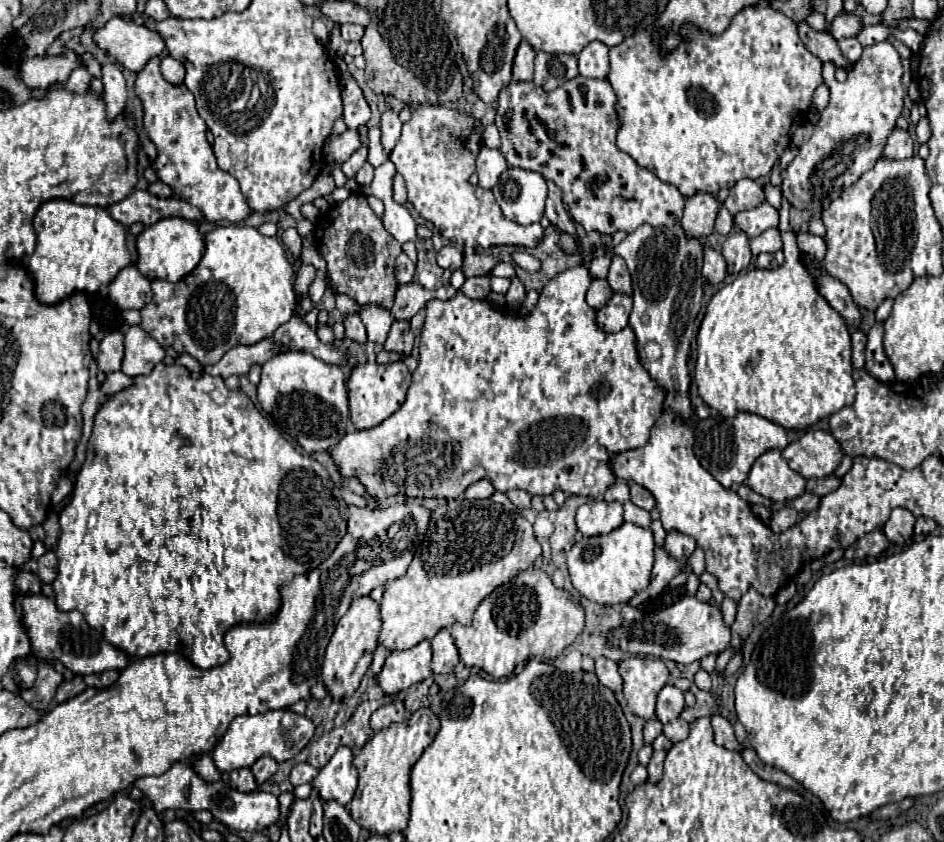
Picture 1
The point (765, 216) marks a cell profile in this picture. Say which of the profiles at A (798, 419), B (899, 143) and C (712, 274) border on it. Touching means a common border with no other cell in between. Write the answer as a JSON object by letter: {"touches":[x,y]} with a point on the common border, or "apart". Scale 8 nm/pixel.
{"A":{"touches":[778,218]},"B":"apart","C":"apart"}

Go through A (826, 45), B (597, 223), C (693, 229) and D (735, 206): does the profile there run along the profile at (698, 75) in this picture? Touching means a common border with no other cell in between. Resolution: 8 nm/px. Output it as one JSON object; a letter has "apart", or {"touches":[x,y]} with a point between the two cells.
{"A":{"touches":[806,47]},"B":{"touches":[629,154]},"C":{"touches":[700,191]},"D":{"touches":[743,178]}}

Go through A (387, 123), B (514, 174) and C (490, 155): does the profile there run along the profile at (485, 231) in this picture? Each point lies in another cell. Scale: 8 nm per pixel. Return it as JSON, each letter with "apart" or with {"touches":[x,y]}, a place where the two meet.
{"A":{"touches":[397,140]},"B":{"touches":[505,215]},"C":{"touches":[476,159]}}

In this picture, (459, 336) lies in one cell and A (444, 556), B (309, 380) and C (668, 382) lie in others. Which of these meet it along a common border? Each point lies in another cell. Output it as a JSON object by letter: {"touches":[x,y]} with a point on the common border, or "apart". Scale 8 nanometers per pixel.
{"A":{"touches":[453,498]},"B":{"touches":[337,442]},"C":{"touches":[646,369]}}

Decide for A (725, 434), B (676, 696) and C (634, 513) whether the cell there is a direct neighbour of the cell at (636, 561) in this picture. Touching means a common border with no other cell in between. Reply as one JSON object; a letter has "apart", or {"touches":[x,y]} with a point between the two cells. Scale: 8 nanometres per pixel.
{"A":"apart","B":"apart","C":{"touches":[636,525]}}

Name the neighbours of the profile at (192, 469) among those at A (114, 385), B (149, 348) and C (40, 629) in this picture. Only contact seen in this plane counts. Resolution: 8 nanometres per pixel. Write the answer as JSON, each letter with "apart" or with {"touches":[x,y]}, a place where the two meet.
{"A":{"touches":[122,389]},"B":{"touches":[150,371]},"C":{"touches":[93,629]}}

